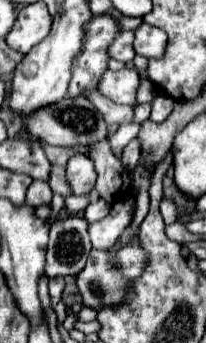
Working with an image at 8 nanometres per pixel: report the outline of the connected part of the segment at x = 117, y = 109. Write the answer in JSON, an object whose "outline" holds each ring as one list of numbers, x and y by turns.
{"outline":[[86,90,84,96,94,104,94,108,104,116,106,124,114,124,114,122,120,122,120,124,128,124,132,122,132,106,122,106,122,104,114,104,110,98,102,96,98,90]]}

